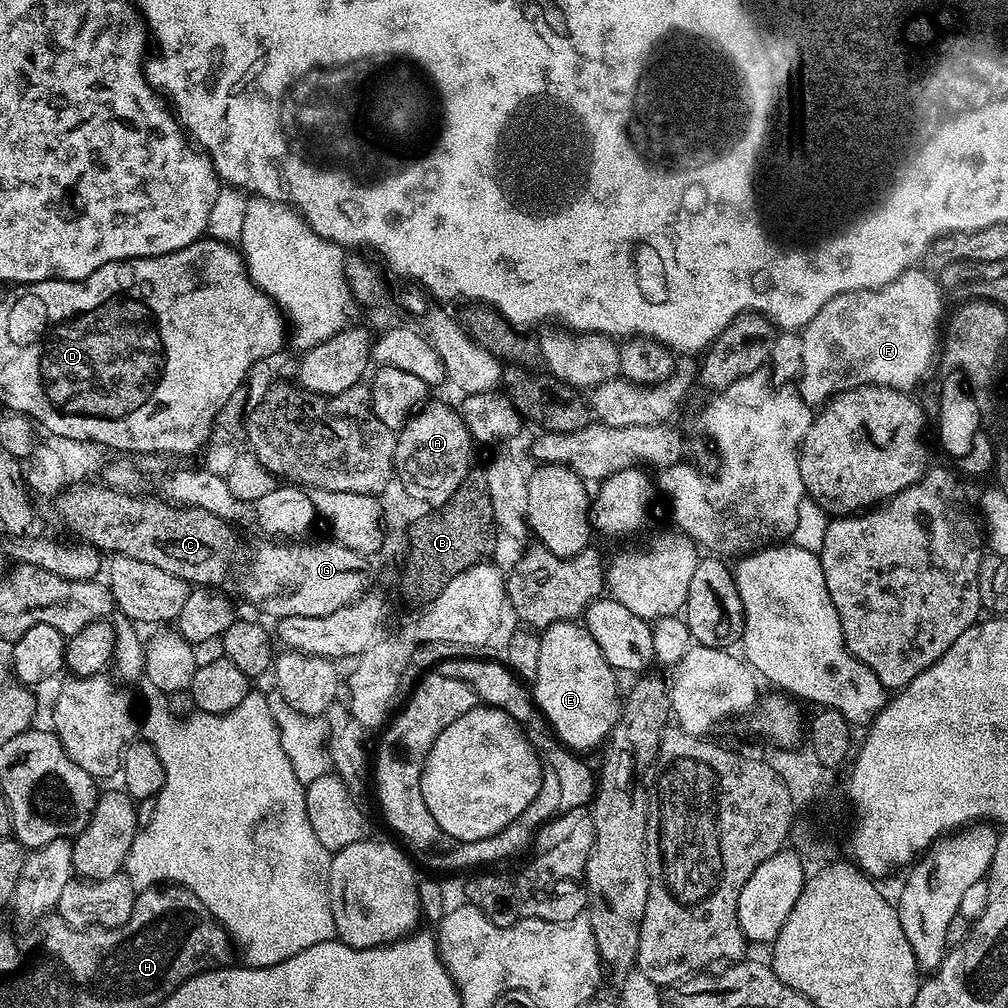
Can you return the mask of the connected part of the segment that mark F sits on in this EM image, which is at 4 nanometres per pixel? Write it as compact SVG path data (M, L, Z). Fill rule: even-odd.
M917 266L910 268L898 278L894 278L894 282L890 282L881 288L867 288L861 292L847 292L846 294L838 294L834 299L828 300L826 306L822 306L822 310L818 310L818 314L814 314L814 318L800 332L802 338L802 370L798 377L798 394L809 406L823 406L828 403L829 399L838 395L840 392L845 392L851 388L858 386L866 386L867 384L881 384L887 388L893 388L899 392L911 393L912 387L919 382L924 376L924 371L928 368L928 363L932 360L932 351L937 351L938 348L938 332L936 336L936 327L941 327L942 316L940 320L940 311L944 308L944 300L939 279L935 275L932 276L928 272L923 272L923 267Z

